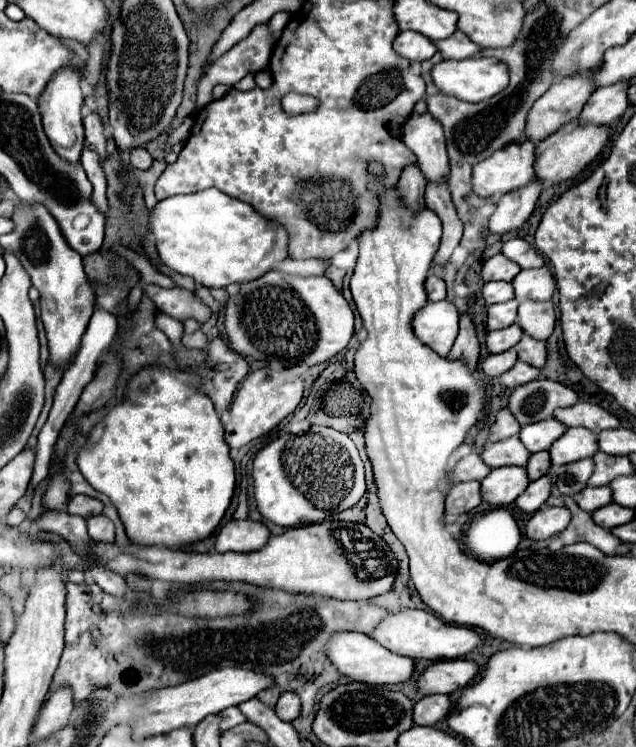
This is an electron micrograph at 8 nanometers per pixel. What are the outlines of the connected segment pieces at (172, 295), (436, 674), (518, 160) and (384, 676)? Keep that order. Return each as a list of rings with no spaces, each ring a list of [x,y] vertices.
[[[145,284],[143,290],[147,292],[147,296],[151,296],[151,300],[157,304],[157,308],[179,320],[185,322],[189,318],[205,324],[211,318],[211,308],[205,306],[193,292],[187,292],[185,288],[161,288],[161,286],[153,286],[153,284]]]
[[[441,660],[429,666],[417,680],[423,694],[451,694],[463,690],[477,676],[479,666],[473,660]]]
[[[511,142],[493,152],[491,158],[475,164],[473,190],[477,196],[493,196],[497,192],[511,192],[535,178],[535,142]]]
[[[337,632],[335,636],[331,636],[327,644],[327,656],[331,656],[331,662],[339,668],[341,674],[365,684],[401,684],[407,682],[415,672],[413,658],[393,654],[373,638],[357,632]]]

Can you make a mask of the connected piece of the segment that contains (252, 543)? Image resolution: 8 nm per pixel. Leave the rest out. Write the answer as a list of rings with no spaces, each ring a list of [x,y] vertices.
[[[229,520],[215,538],[217,552],[255,552],[269,540],[269,530],[253,520]]]

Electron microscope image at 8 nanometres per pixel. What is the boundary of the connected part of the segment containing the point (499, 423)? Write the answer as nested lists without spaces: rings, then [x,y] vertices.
[[[503,408],[497,414],[497,420],[491,426],[489,440],[499,442],[499,440],[505,440],[505,438],[511,438],[511,436],[519,436],[519,430],[521,430],[521,426],[515,420],[515,416],[511,416],[511,412],[507,412],[507,408]]]

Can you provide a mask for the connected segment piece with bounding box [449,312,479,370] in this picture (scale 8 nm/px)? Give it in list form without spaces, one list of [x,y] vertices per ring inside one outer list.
[[[465,312],[461,316],[461,328],[459,328],[459,336],[449,352],[449,358],[459,358],[463,360],[471,370],[477,368],[477,360],[479,360],[479,338],[475,332],[475,324],[471,320],[471,316]]]

